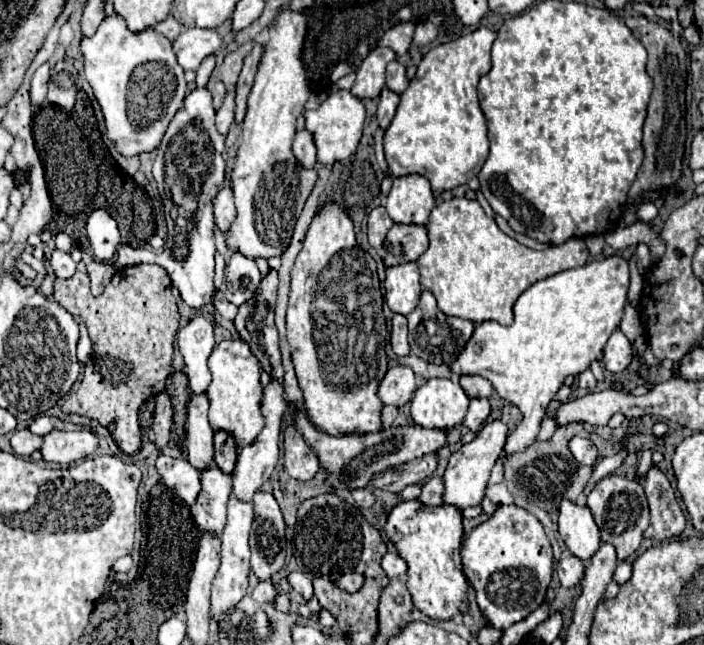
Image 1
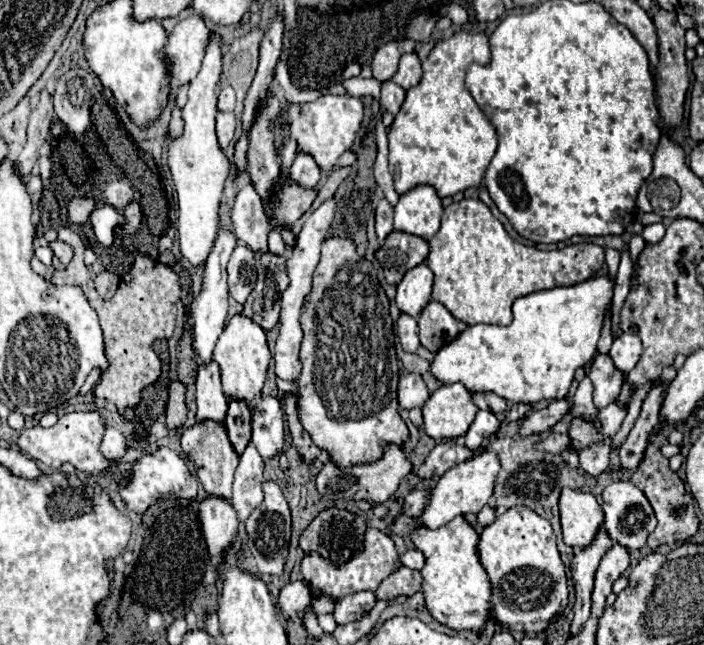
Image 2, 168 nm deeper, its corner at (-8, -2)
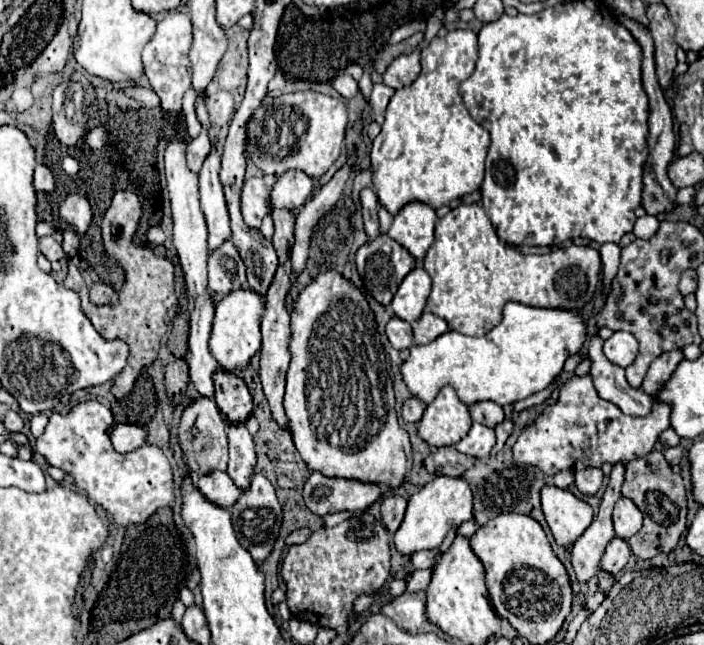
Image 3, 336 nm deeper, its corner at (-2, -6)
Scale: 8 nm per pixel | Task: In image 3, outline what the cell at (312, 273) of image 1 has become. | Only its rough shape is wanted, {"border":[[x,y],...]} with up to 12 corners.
{"border":[[337,269],[291,311],[285,413],[311,471],[399,487],[375,313]]}

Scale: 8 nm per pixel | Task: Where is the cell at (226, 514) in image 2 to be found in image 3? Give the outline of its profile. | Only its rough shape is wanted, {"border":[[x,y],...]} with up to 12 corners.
{"border":[[227,473],[197,477],[209,503],[231,509],[241,497]]}

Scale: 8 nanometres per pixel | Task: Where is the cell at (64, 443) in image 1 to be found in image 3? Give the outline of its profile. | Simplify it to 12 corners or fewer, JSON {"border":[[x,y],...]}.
{"border":[[117,425],[111,443],[117,453],[131,453],[145,443],[139,425]]}

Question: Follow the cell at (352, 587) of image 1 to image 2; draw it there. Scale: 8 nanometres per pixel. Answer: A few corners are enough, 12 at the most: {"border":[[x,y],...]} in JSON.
{"border":[[369,527],[363,549],[335,565],[305,553],[301,575],[313,597],[339,601],[395,571],[391,537]]}

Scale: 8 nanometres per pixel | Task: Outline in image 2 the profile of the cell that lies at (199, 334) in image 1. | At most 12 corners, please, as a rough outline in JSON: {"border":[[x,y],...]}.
{"border":[[219,227],[191,307],[201,363],[227,319],[227,261],[237,235]]}

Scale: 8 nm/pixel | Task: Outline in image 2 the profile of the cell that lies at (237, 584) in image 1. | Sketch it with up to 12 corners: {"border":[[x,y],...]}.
{"border":[[239,455],[233,507],[245,543],[245,519],[263,501],[263,457]]}

